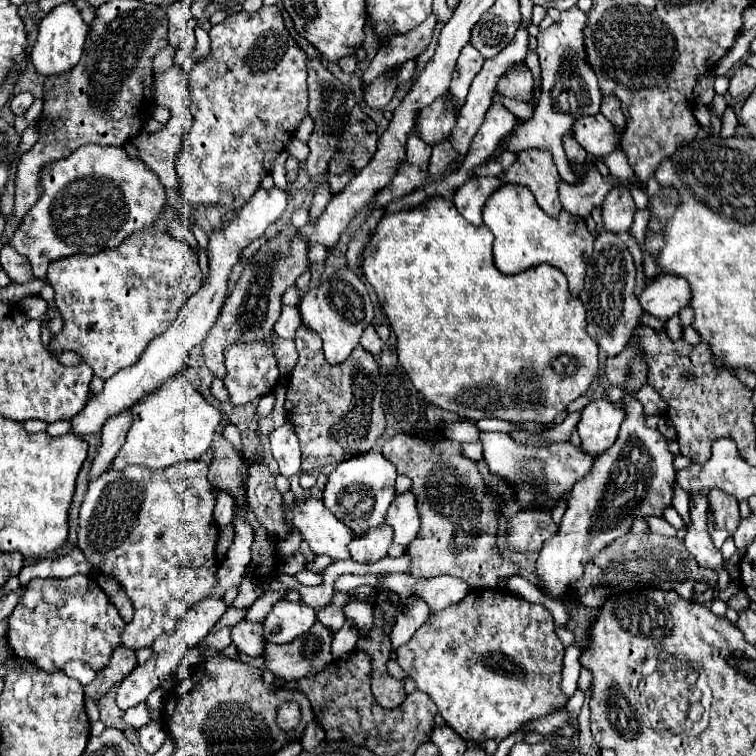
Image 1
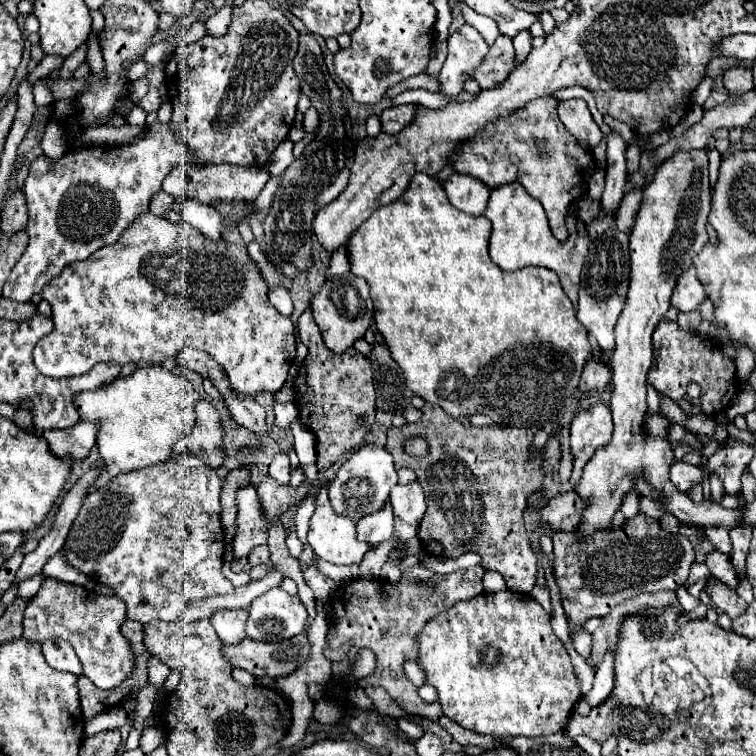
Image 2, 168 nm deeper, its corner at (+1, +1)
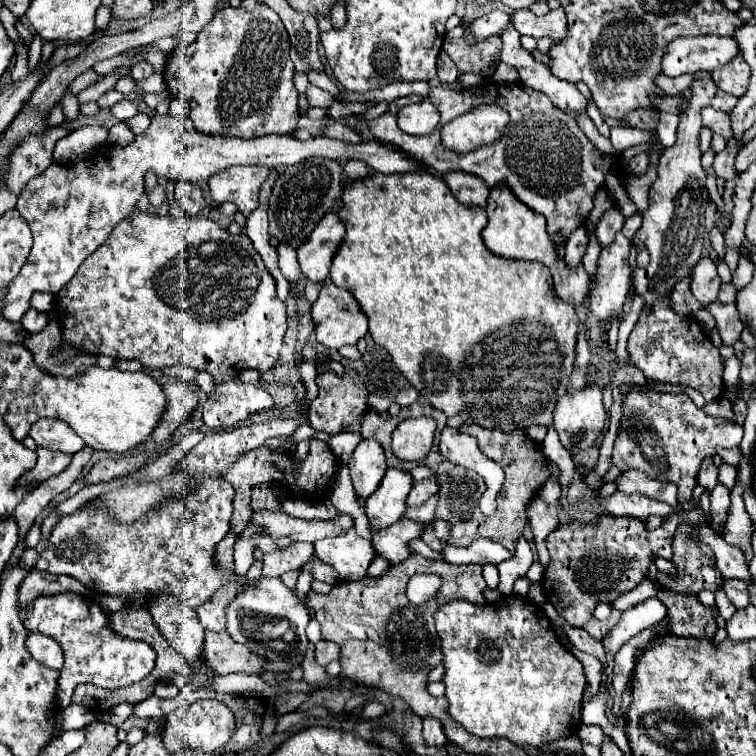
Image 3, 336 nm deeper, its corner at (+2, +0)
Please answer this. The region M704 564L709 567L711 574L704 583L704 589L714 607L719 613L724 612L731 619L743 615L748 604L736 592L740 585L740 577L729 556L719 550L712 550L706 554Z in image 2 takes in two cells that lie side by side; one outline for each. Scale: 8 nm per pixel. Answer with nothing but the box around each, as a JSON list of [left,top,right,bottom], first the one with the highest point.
[[704,550,740,591],[704,575,747,619]]

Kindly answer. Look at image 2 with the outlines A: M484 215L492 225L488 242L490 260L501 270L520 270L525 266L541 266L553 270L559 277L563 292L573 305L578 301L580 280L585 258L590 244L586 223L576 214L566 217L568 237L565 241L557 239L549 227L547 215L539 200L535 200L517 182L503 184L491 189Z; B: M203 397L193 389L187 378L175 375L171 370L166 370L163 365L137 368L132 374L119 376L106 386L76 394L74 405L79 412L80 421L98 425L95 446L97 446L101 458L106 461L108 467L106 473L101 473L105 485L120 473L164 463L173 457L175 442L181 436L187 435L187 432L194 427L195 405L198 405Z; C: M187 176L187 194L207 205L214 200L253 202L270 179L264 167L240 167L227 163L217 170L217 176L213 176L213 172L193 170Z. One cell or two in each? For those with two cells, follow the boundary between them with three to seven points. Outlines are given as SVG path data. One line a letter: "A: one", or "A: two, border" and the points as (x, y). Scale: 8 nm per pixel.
A: one
B: one
C: one

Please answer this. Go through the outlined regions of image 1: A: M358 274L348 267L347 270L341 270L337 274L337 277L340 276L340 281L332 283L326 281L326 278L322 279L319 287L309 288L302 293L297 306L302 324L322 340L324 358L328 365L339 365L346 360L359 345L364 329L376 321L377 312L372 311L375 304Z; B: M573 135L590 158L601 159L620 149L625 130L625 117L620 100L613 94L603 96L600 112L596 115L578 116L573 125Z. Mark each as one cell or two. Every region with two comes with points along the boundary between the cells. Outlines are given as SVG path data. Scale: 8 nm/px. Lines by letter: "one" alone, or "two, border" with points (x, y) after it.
A: one
B: two, border (599, 113), (601, 112), (618, 130), (624, 128)

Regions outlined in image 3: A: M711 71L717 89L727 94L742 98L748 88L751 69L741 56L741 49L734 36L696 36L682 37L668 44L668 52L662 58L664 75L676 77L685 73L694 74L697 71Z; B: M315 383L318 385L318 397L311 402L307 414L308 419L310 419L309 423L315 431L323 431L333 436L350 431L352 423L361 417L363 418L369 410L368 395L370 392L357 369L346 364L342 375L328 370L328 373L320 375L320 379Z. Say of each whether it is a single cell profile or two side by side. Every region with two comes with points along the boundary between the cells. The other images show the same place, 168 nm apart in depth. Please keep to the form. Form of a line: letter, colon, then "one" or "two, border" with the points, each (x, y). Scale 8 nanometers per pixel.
A: two, border (740, 55), (738, 54), (711, 72)
B: one

